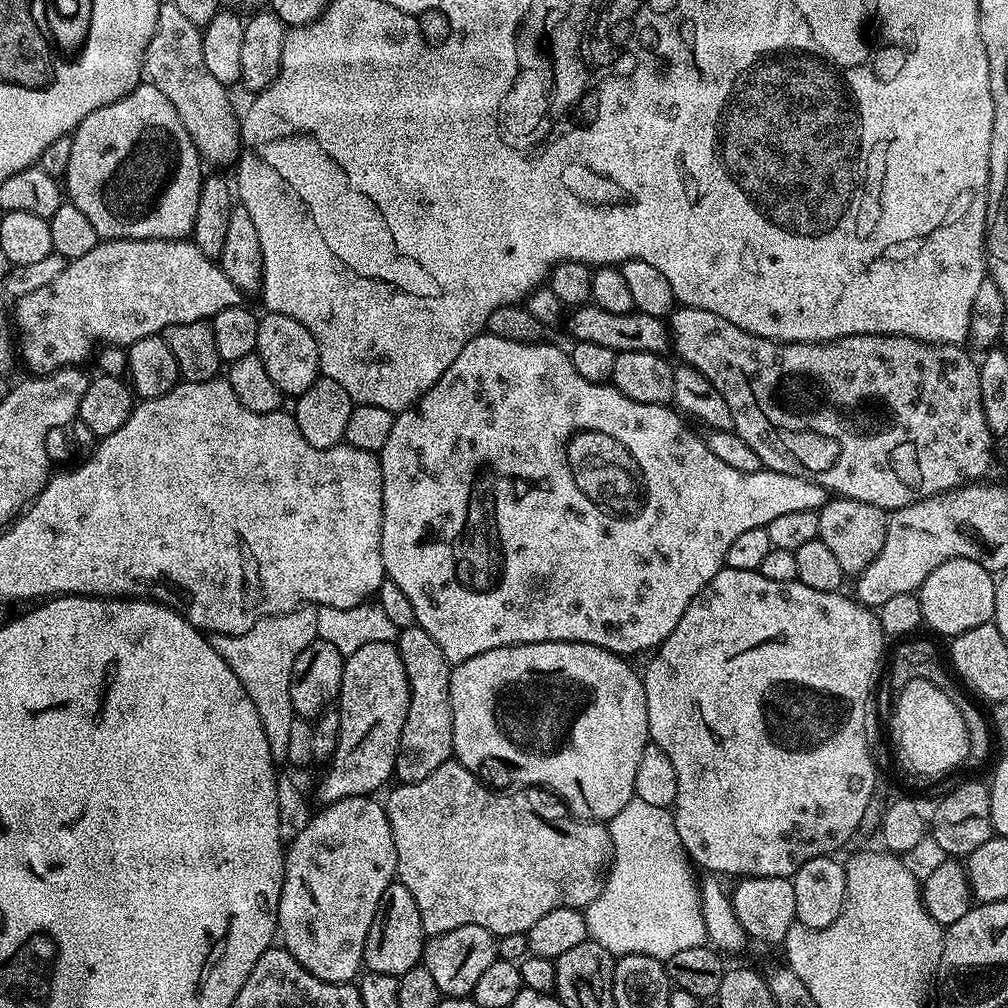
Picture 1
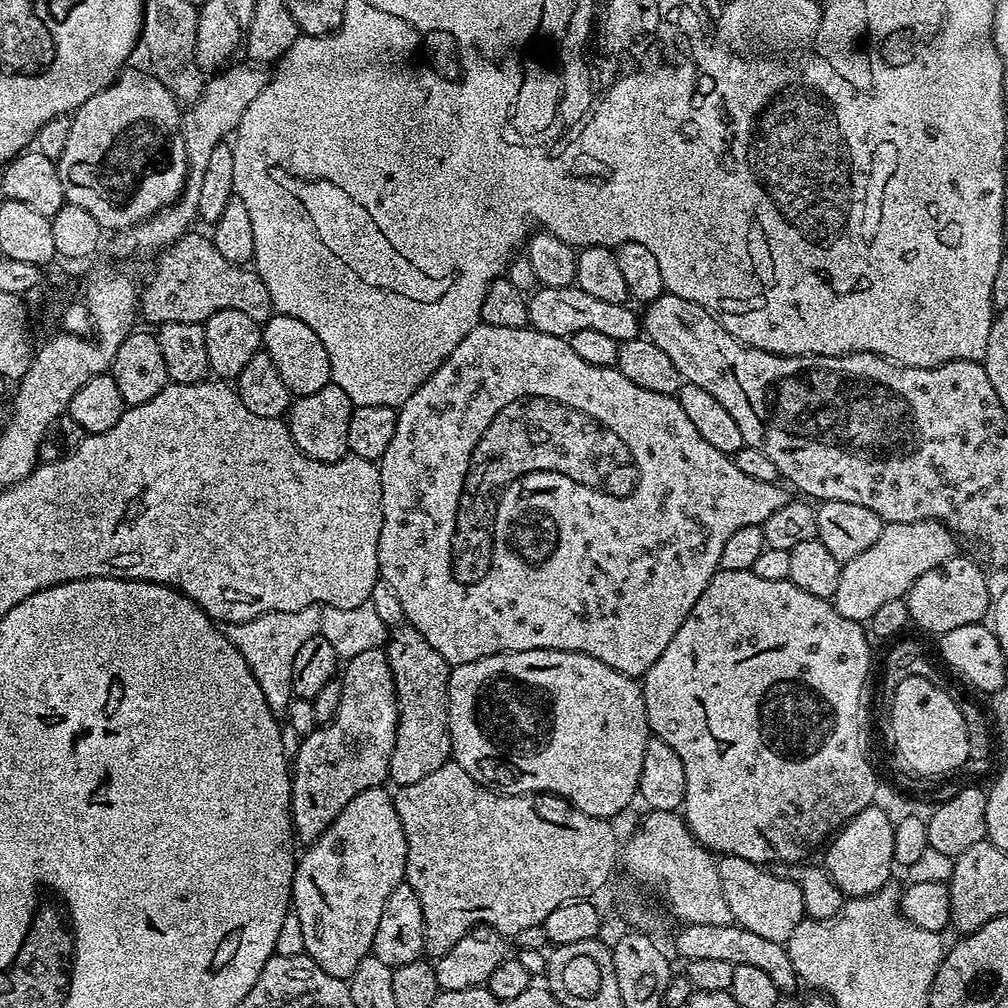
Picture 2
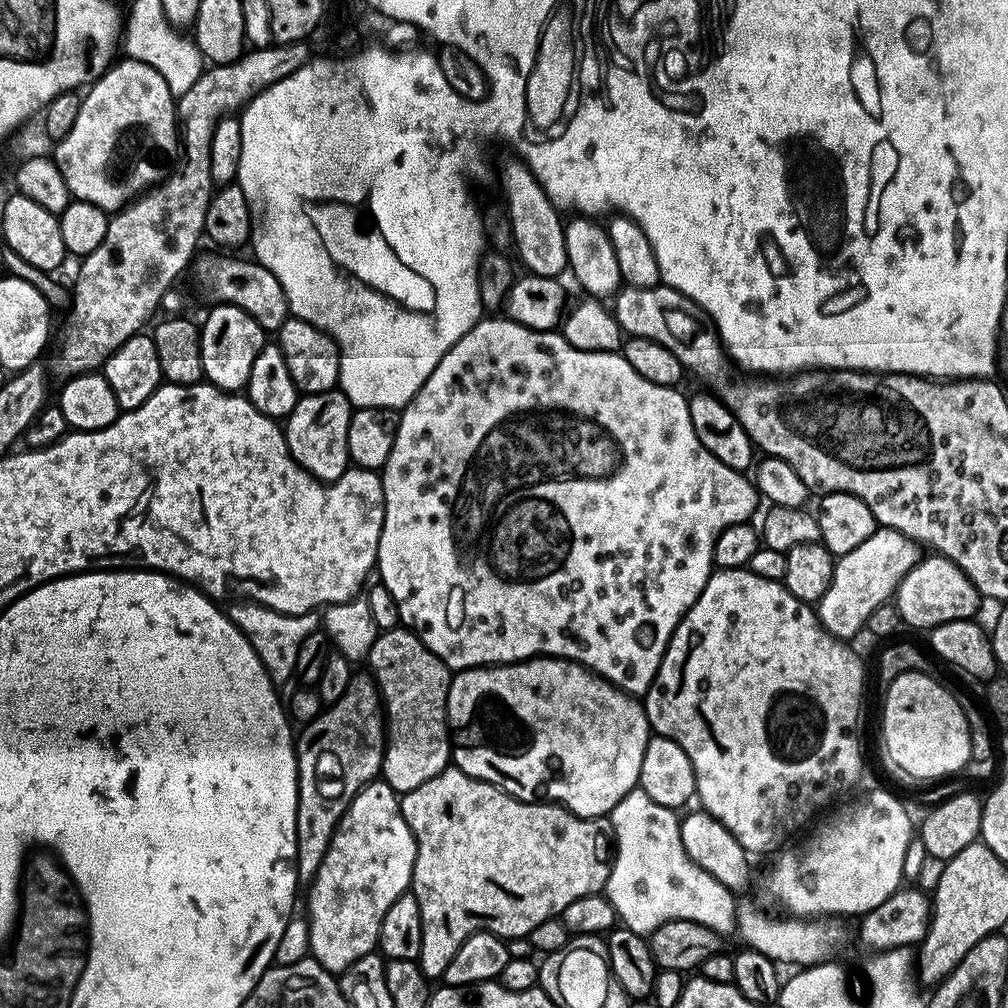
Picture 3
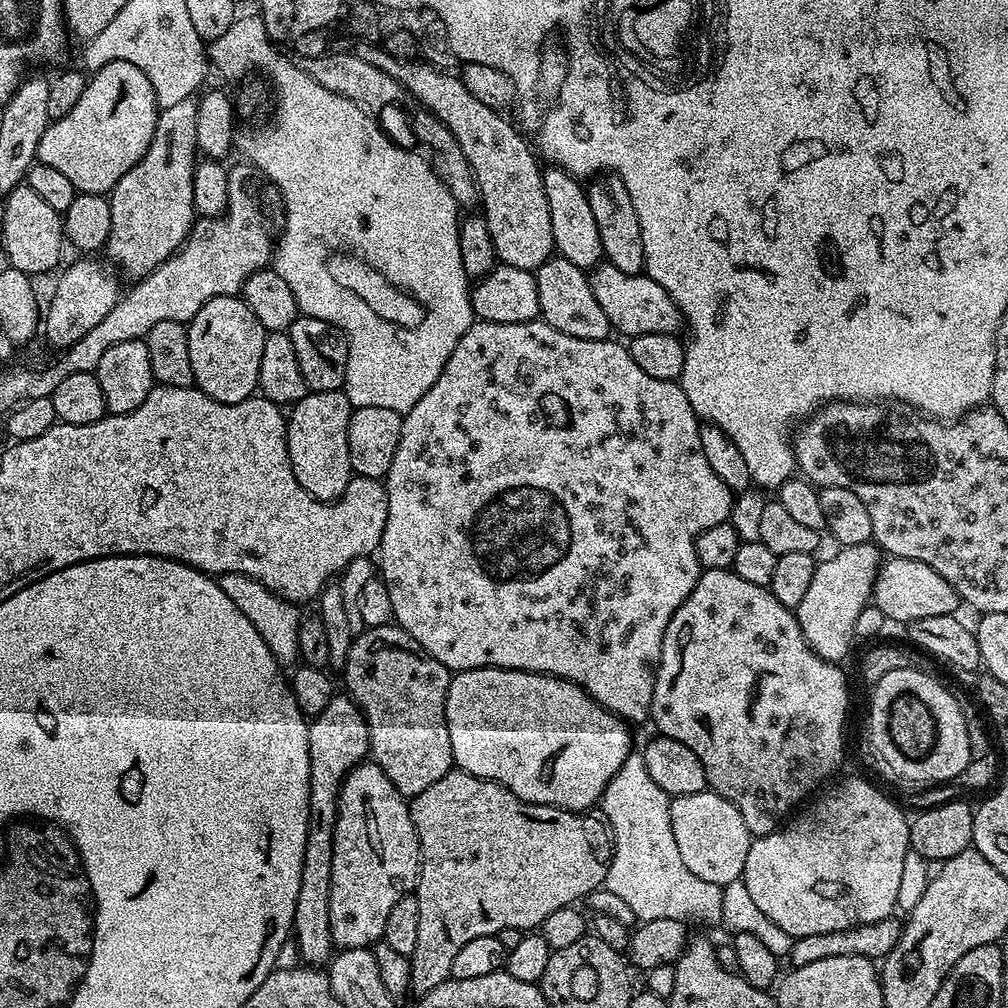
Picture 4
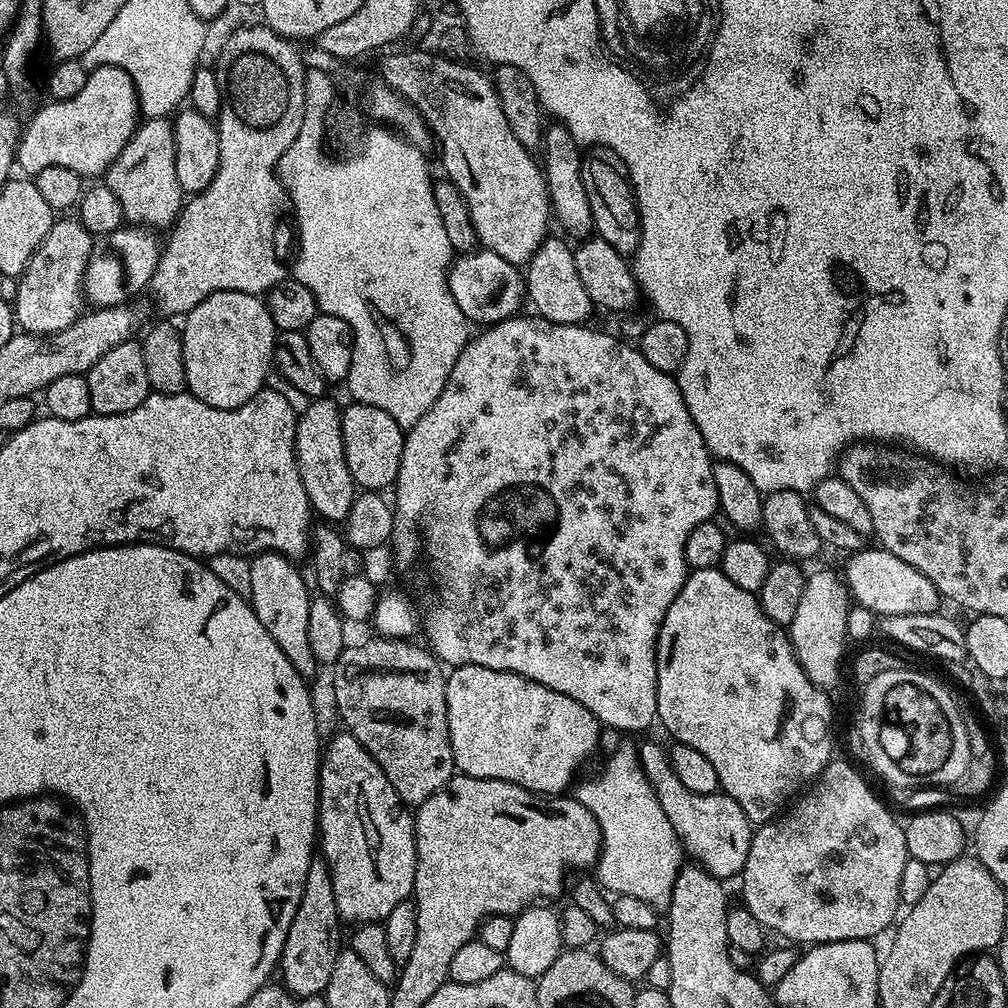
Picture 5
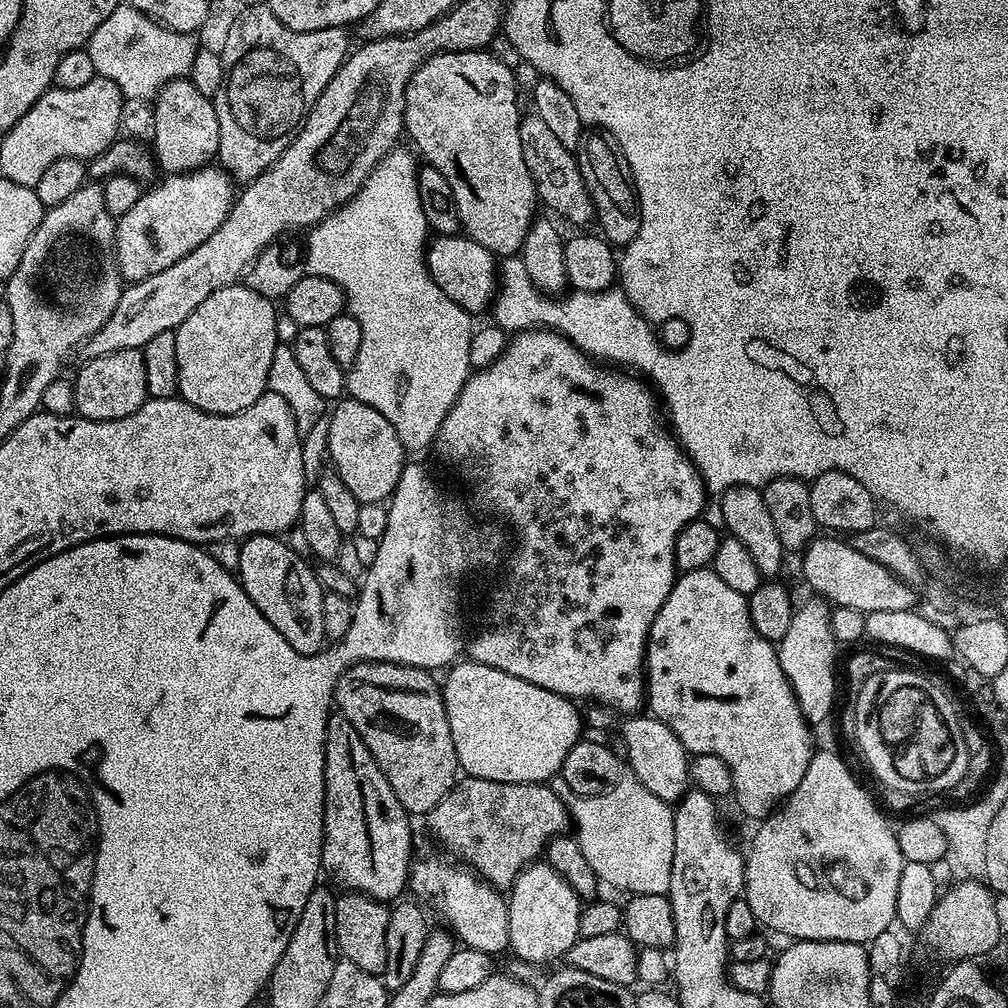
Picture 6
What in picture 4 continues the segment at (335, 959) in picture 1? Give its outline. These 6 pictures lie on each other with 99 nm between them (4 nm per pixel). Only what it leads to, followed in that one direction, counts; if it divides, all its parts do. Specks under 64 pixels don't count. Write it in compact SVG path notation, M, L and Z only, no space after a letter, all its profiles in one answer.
M361 762L340 785L336 828L332 832L332 885L330 886L330 934L337 949L372 948L383 937L386 918L401 898L415 889L420 874L420 843L410 804L374 762Z

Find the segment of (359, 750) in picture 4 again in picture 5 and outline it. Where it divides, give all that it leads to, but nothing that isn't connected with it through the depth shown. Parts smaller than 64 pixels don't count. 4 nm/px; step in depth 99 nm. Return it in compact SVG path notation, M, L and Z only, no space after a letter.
M323 858L313 859L278 965L279 979L293 996L320 996L323 993L330 982L330 974L334 974L334 962L342 950L340 927L342 921L334 902L334 886L328 863Z

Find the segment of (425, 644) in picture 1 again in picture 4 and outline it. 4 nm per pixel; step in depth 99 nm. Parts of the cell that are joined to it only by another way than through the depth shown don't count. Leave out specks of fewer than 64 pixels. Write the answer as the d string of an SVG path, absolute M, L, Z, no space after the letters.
M395 623L364 628L352 641L342 675L347 695L359 706L368 724L371 759L401 796L422 794L426 786L453 771L444 709L450 669L431 656L405 628Z

